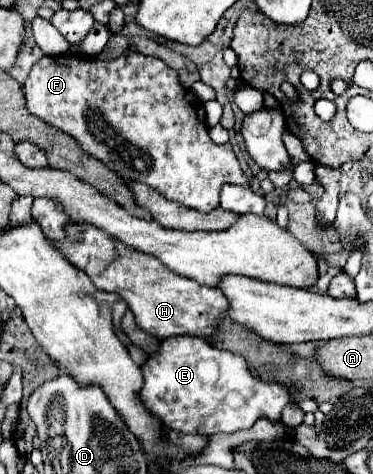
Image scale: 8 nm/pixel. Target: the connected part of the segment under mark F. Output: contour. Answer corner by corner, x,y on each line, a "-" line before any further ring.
129,50
113,60
79,54
43,56
31,68
27,82
23,84
23,92
29,114
75,138
81,150
117,170
123,180
143,182
161,192
165,198
187,208
201,212
215,210
219,206
221,186
251,186
251,176
243,174
231,144
219,146
209,138
203,100
197,98
193,90
183,88
177,80
177,72
155,56
145,56
135,50

